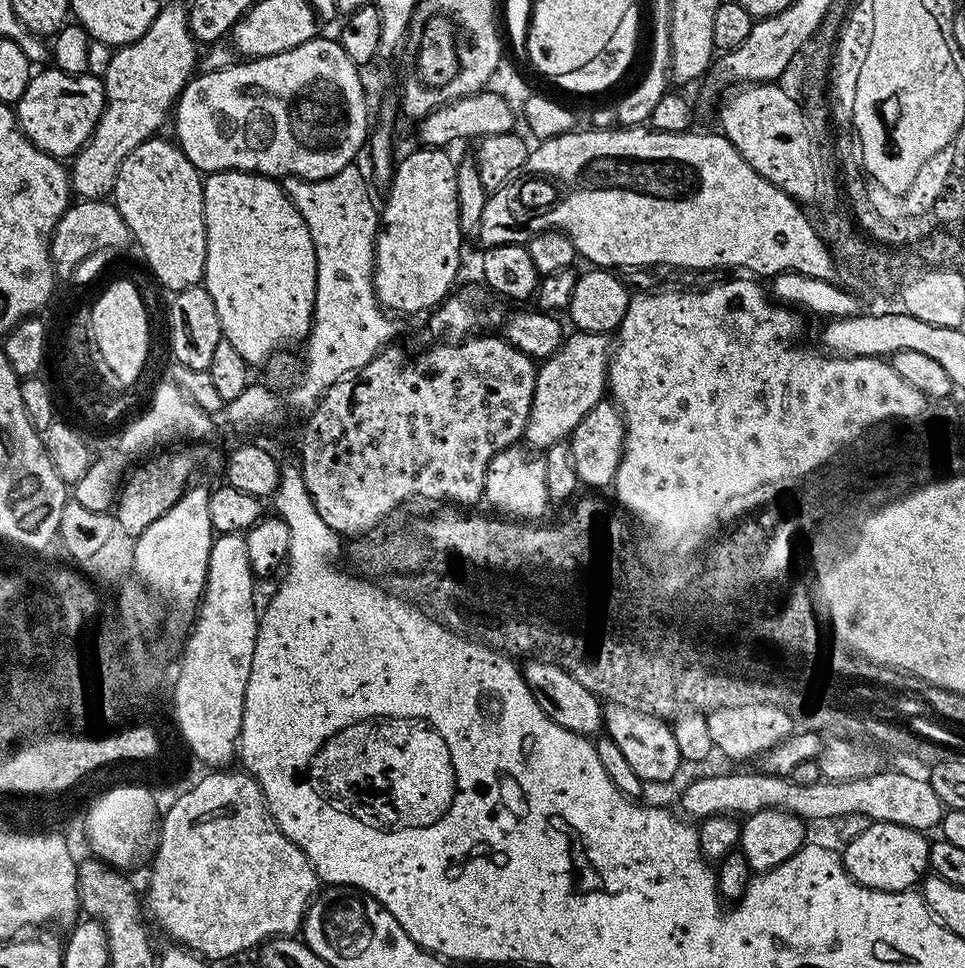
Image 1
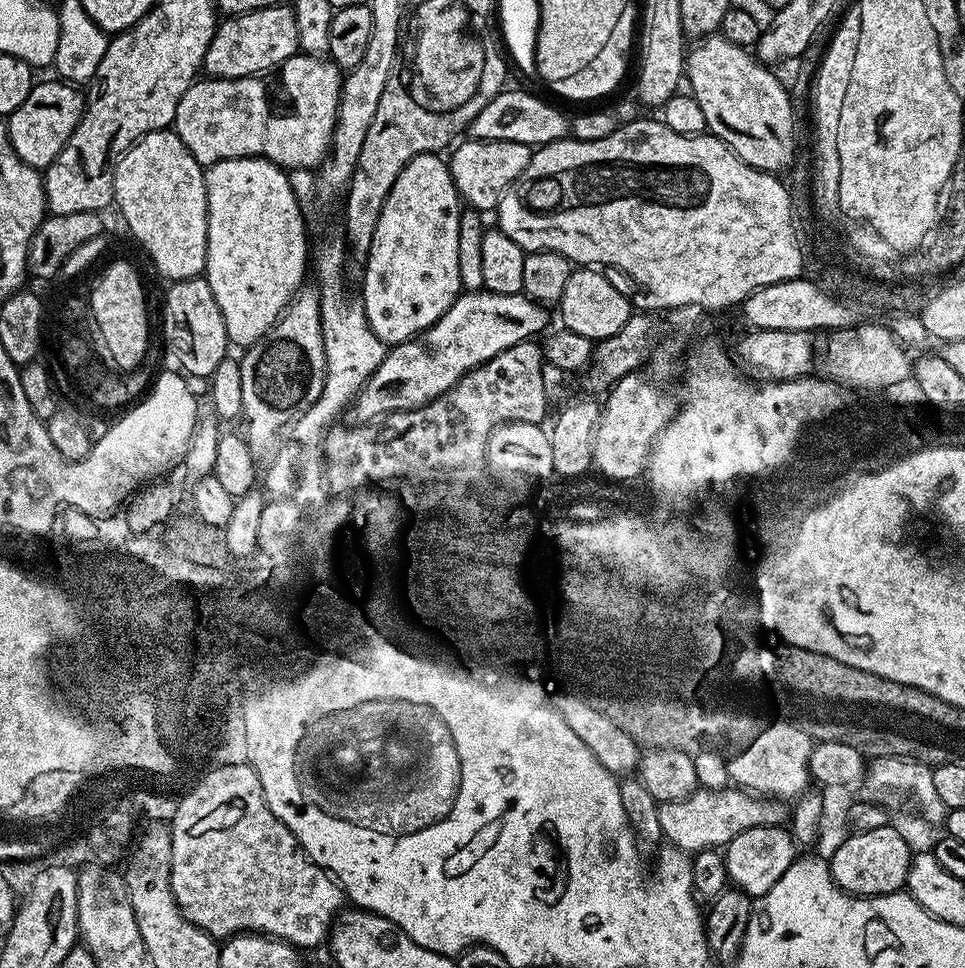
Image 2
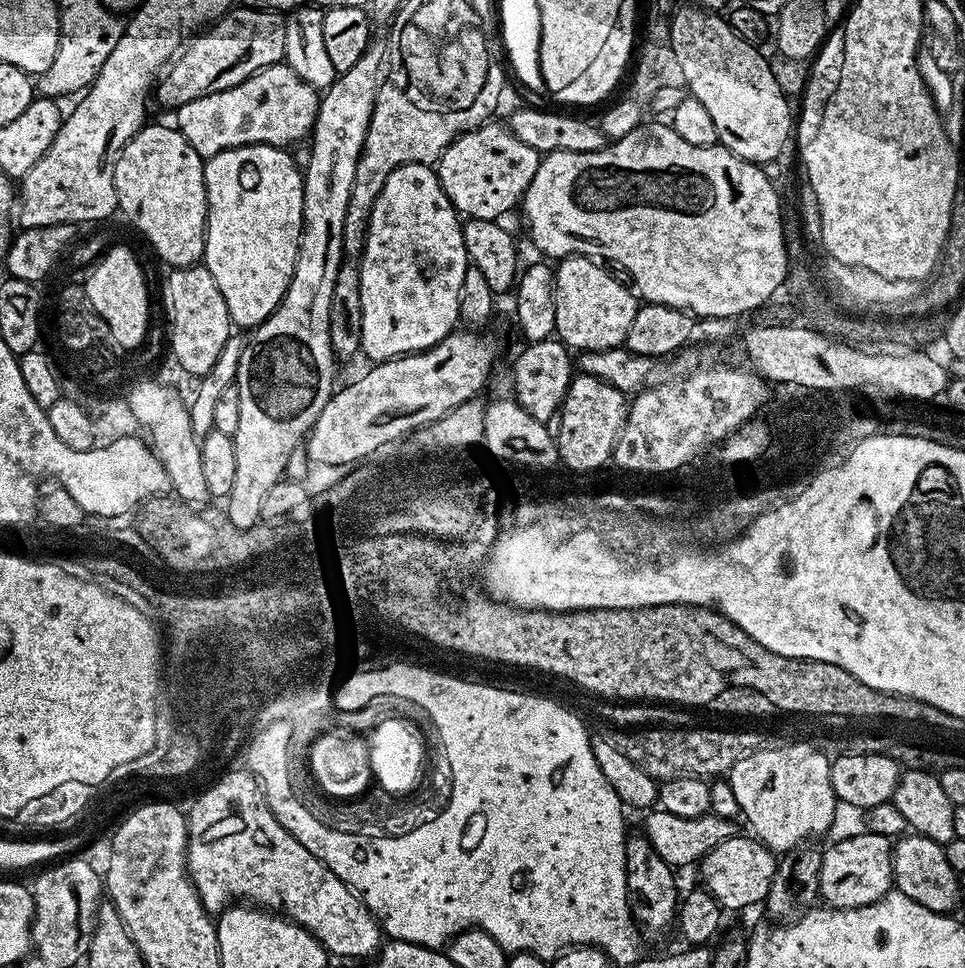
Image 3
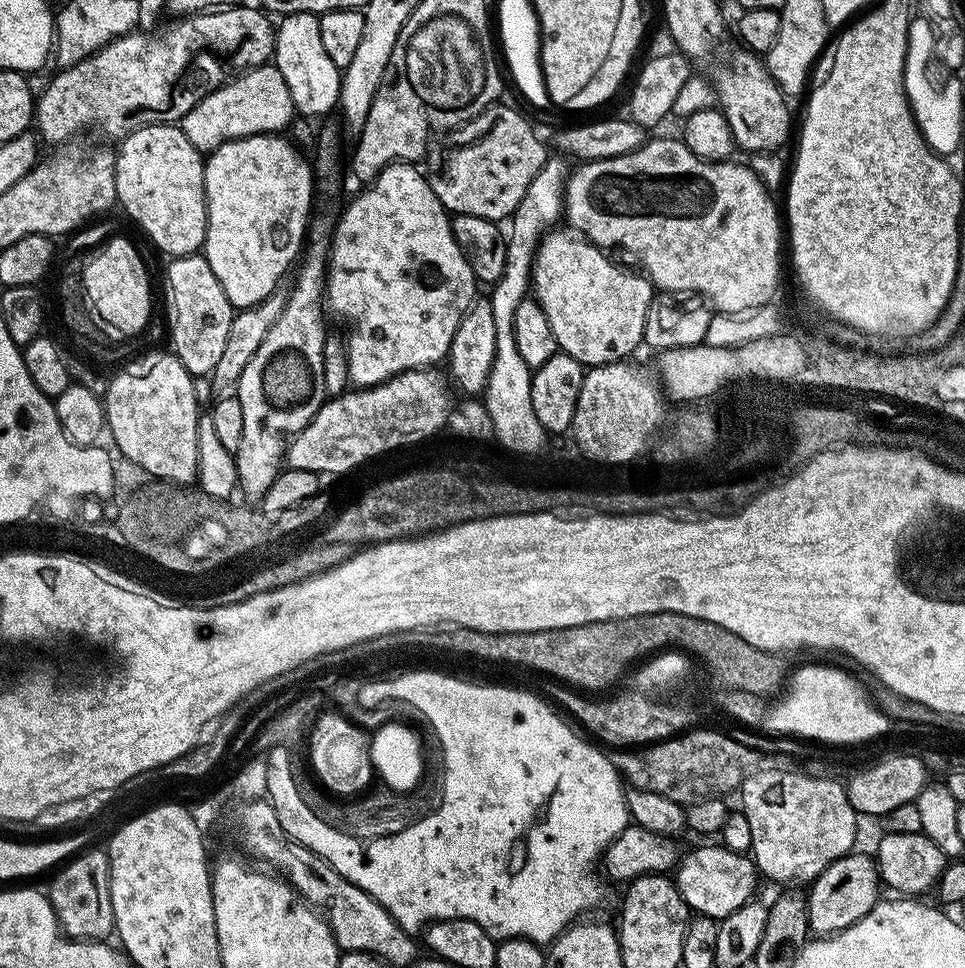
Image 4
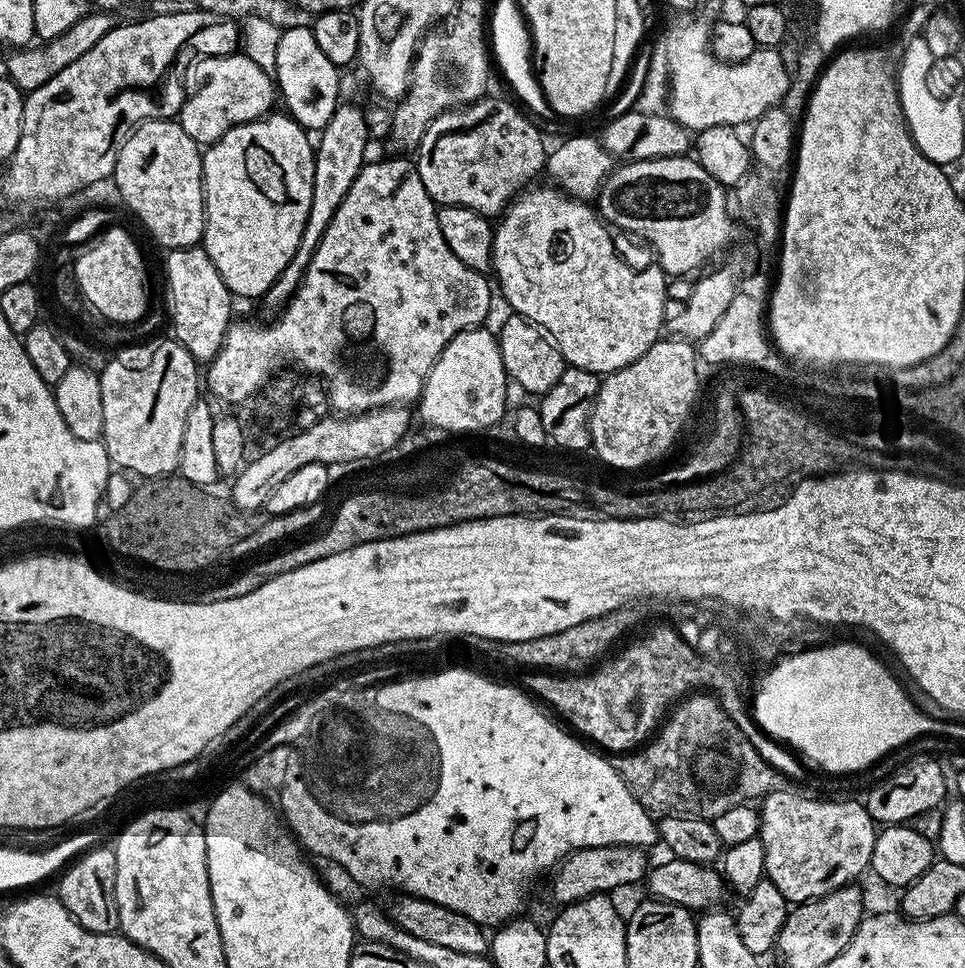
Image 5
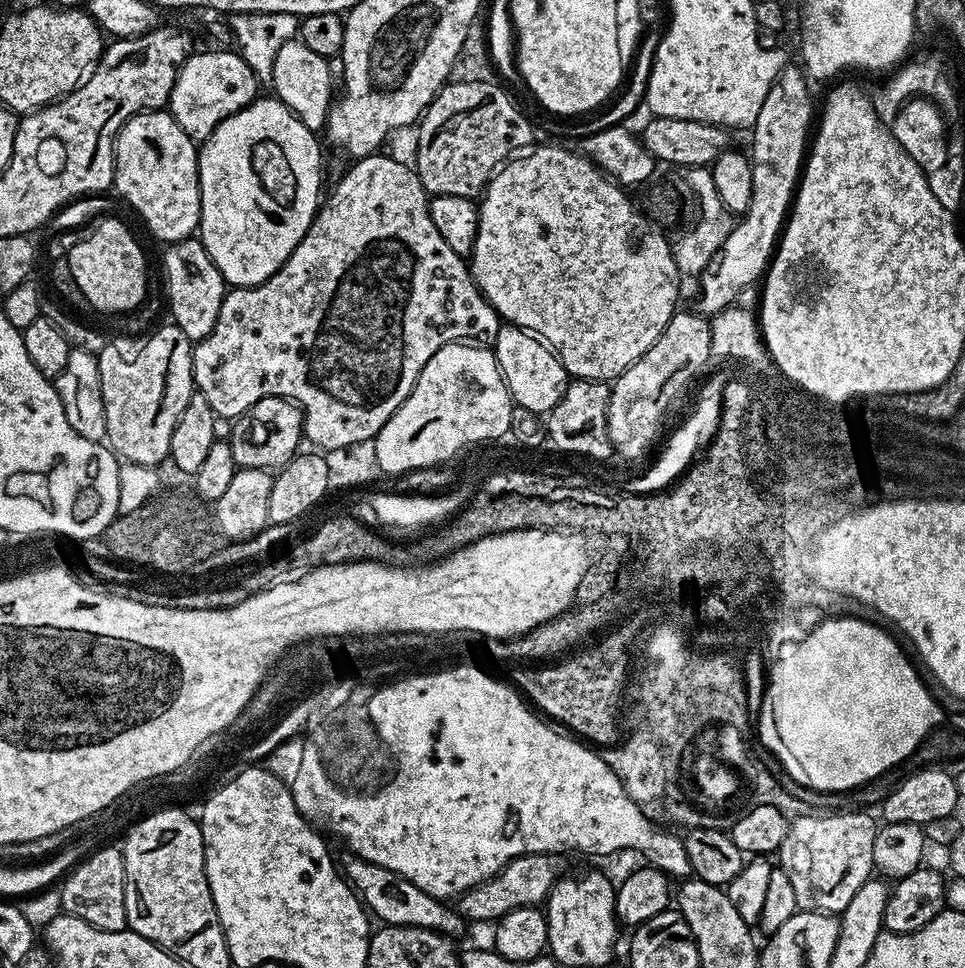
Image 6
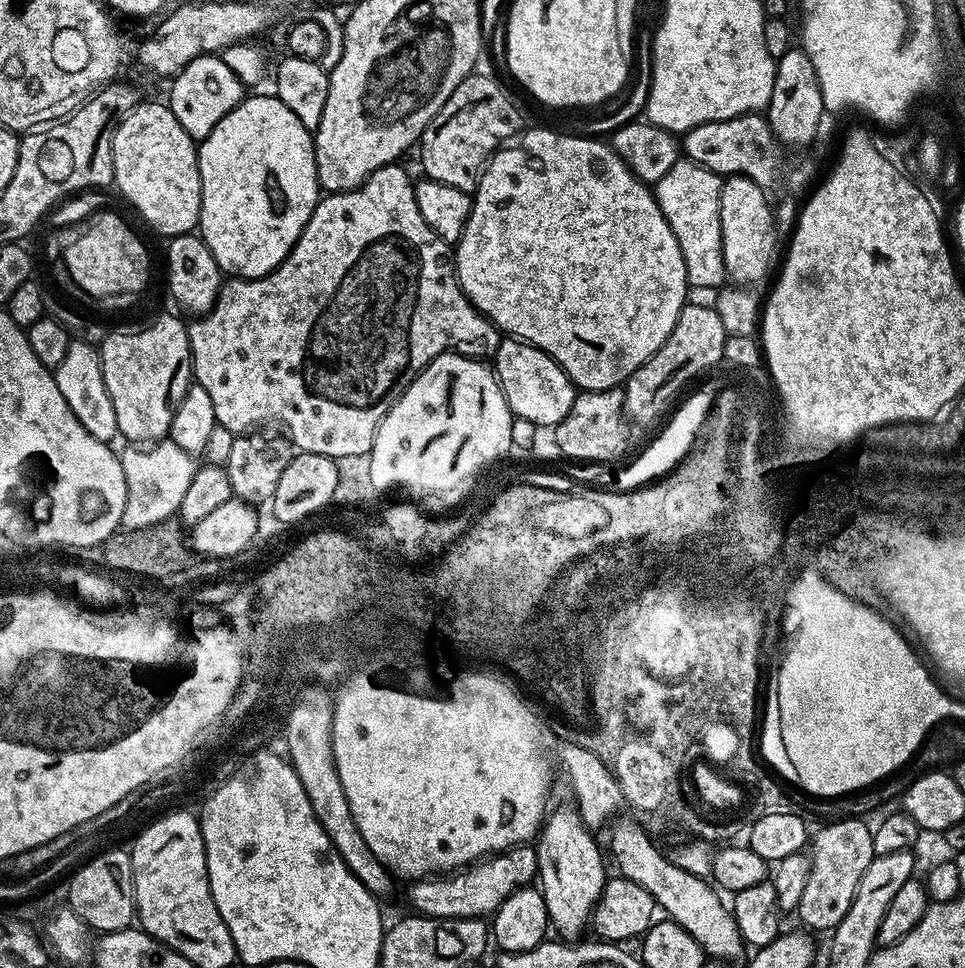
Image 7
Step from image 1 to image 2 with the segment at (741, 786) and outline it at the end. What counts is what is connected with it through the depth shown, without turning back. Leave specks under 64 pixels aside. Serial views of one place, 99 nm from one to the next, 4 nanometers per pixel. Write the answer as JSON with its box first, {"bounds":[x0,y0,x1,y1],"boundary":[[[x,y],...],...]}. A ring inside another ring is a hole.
{"bounds":[658,786,789,854],"boundary":[[[735,786],[727,788],[701,788],[686,797],[660,804],[658,826],[662,826],[664,840],[673,848],[695,854],[707,848],[723,849],[734,837],[758,826],[780,826],[789,819],[787,807],[769,802],[765,797],[745,792]]]}

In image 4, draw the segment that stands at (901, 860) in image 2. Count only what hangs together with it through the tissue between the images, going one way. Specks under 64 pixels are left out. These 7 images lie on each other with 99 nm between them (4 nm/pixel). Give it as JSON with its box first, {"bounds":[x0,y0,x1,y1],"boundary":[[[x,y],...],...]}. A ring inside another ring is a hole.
{"bounds":[806,850,882,934],"boundary":[[[853,850],[847,856],[830,862],[830,866],[826,870],[822,870],[822,874],[818,874],[816,880],[811,881],[806,892],[809,929],[816,934],[835,934],[852,924],[856,924],[866,914],[870,914],[872,907],[881,899],[880,888],[882,889],[880,869],[876,867],[876,861],[873,857]]]}

